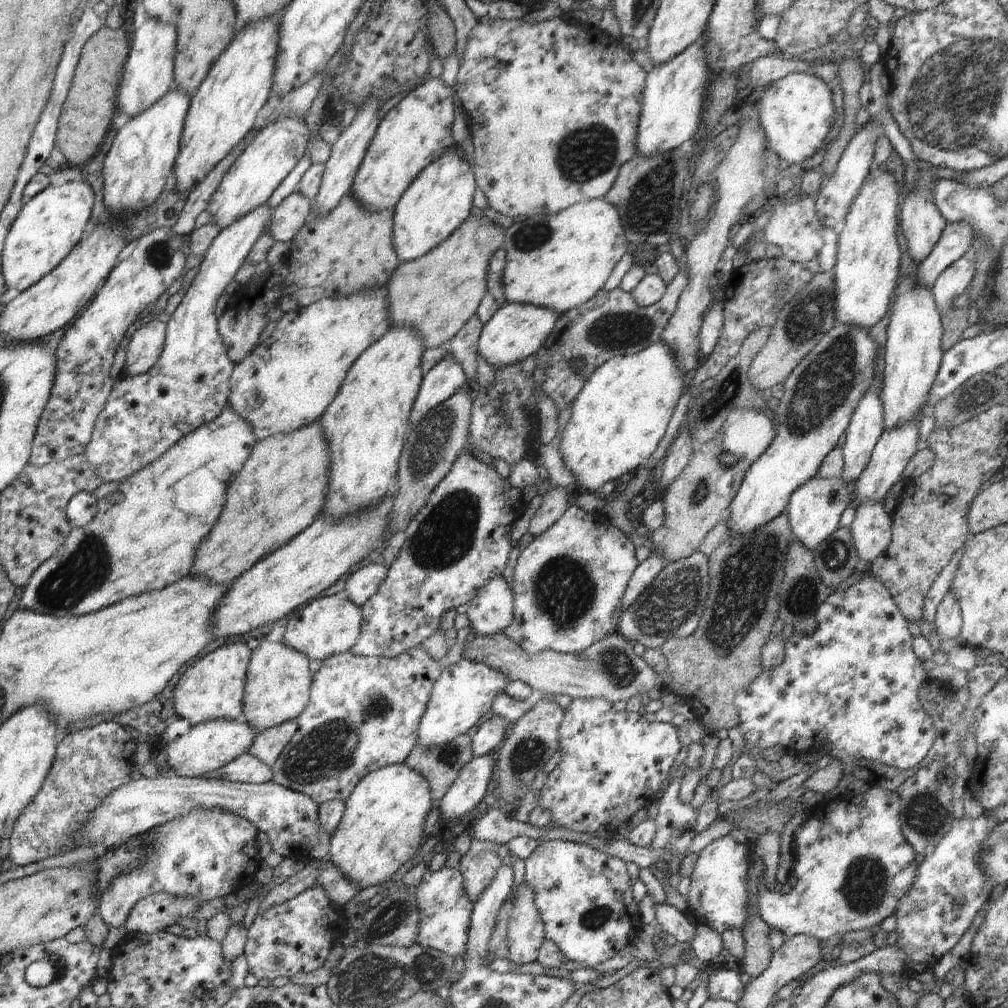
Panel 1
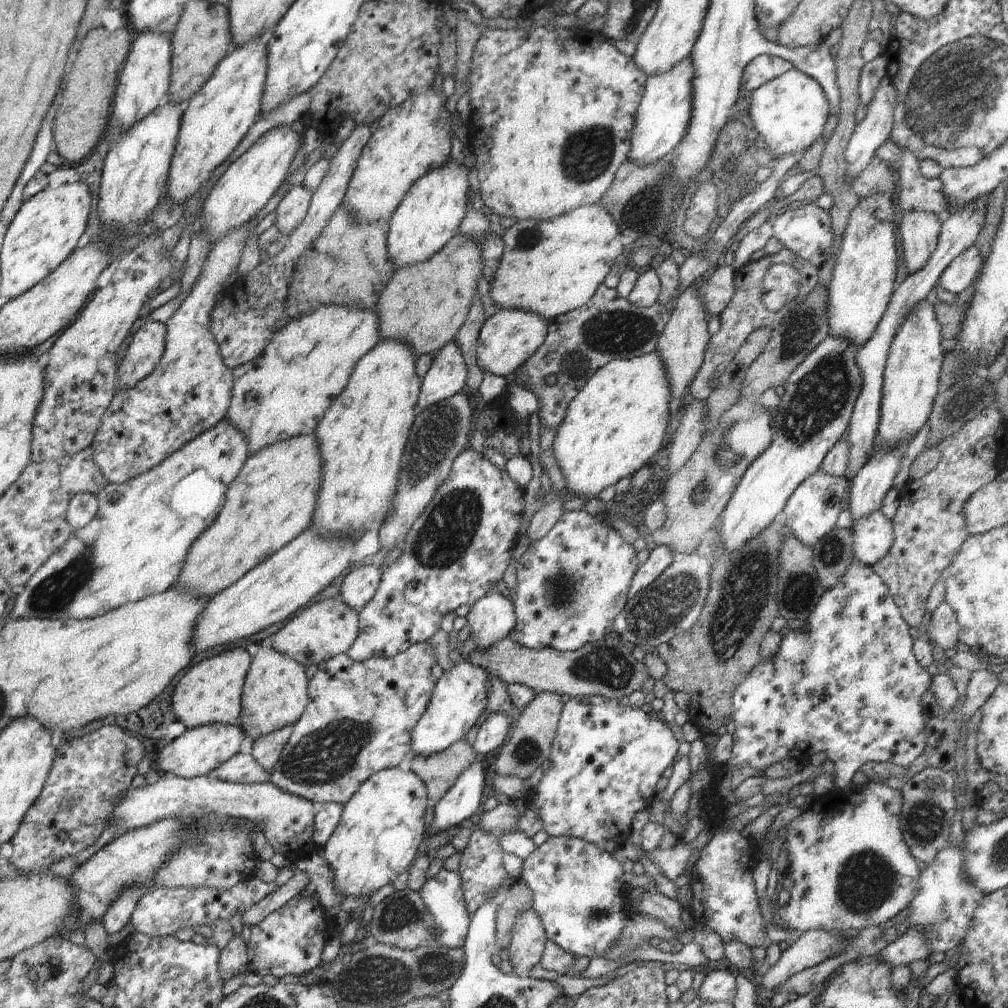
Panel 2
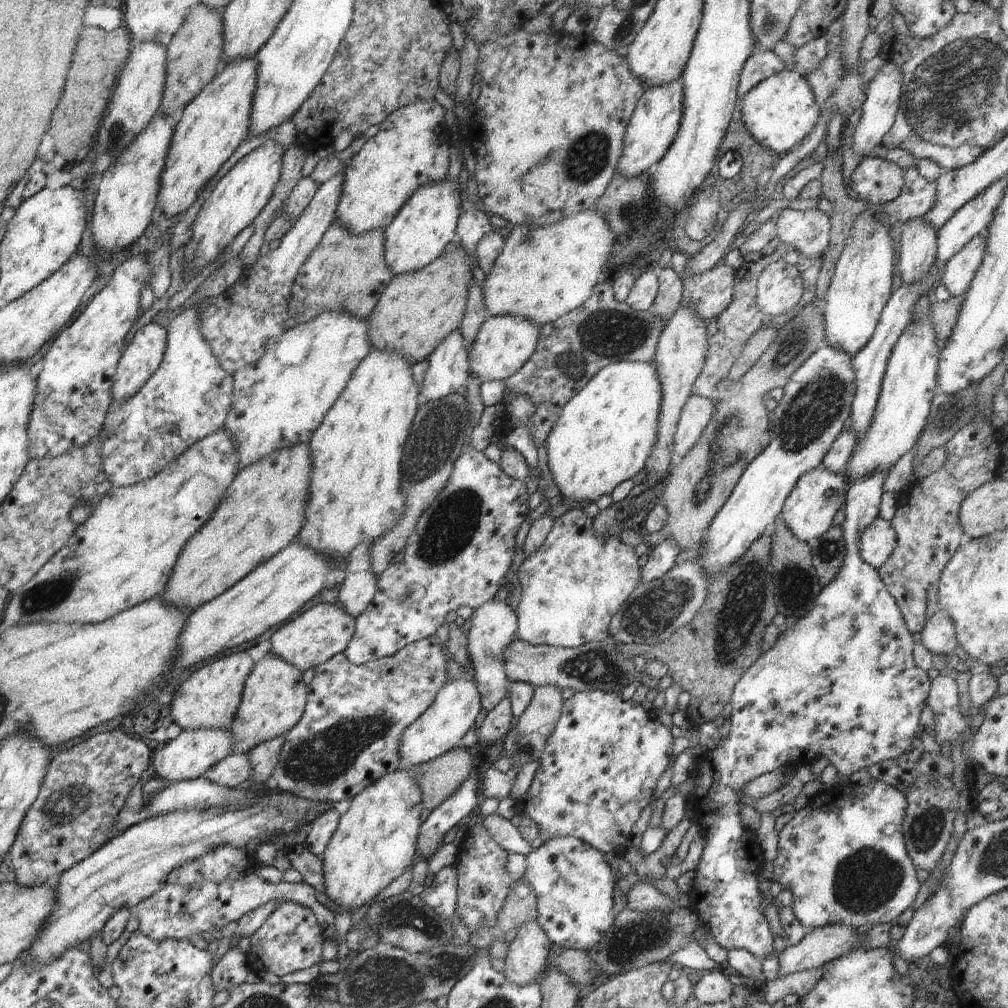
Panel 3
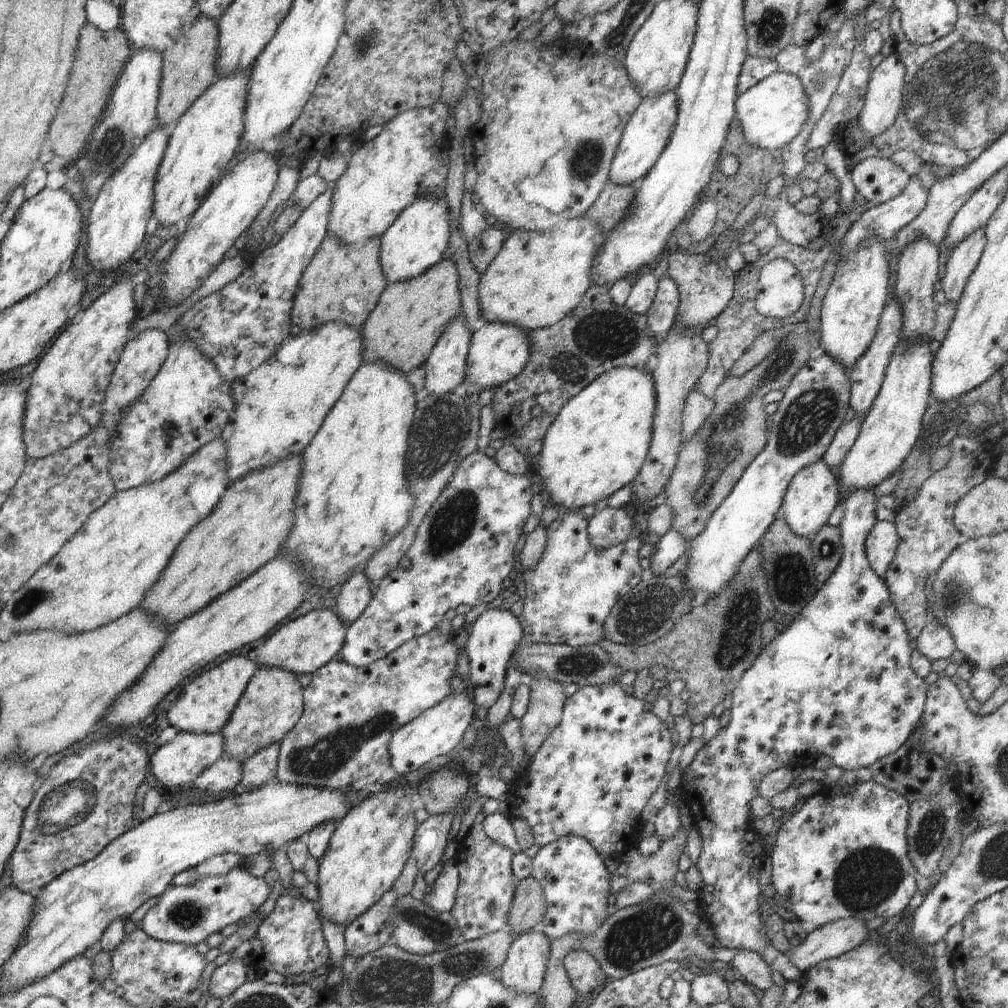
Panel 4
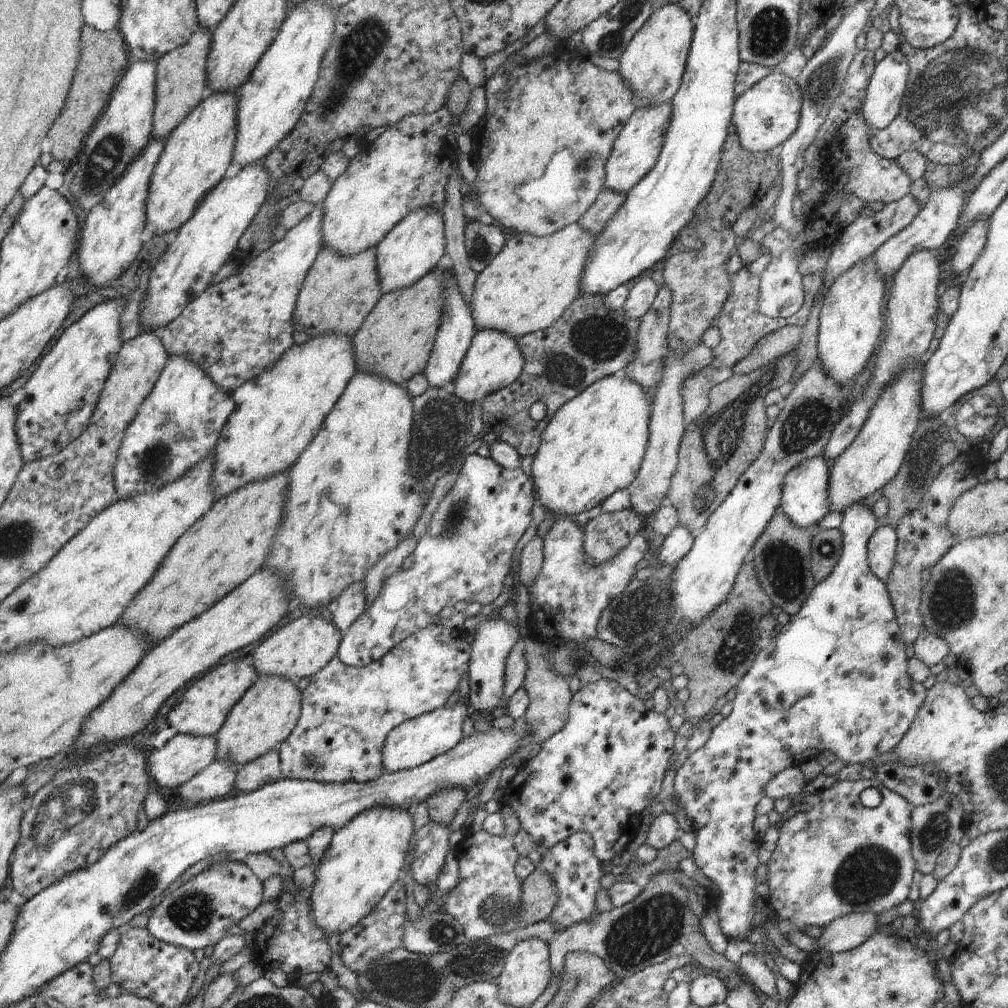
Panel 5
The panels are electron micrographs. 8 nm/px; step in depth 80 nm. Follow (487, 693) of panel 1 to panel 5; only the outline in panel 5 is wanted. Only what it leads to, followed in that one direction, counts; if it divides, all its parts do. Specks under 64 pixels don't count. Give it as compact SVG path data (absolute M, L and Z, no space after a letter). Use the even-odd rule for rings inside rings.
M458 702L454 708L442 707L395 726L384 739L382 766L390 773L407 771L448 752L462 738L462 723L471 715L466 711L467 708Z

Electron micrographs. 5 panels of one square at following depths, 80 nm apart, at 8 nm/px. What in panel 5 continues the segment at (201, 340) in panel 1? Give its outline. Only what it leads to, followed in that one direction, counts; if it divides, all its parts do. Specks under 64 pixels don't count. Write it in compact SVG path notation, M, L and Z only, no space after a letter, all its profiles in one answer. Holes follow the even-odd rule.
M170 357L155 387L124 431L113 476L118 500L158 492L206 459L215 450L220 431L234 407L231 395L219 389L194 361Z

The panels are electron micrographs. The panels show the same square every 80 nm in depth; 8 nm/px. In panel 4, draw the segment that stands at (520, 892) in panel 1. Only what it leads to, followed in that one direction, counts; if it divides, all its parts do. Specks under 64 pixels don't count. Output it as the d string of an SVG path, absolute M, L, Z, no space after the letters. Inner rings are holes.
M530 930L514 939L500 967L500 982L516 995L538 996L544 984L551 940L543 933Z

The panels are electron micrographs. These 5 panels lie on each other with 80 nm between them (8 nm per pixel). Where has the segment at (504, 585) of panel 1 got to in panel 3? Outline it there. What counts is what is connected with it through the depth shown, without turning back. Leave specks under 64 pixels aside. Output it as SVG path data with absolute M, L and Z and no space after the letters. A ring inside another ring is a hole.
M488 601L479 606L470 617L467 626L468 654L477 692L484 710L491 711L498 701L508 695L510 682L505 671L504 651L517 636L517 616L506 602Z

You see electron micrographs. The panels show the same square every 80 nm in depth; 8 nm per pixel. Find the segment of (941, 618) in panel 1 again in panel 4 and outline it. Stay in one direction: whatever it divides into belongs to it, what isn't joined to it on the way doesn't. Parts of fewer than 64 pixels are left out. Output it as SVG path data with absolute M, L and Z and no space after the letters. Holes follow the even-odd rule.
M928 621L916 639L917 649L922 656L928 657L931 662L941 658L949 658L955 651L953 636L940 623Z

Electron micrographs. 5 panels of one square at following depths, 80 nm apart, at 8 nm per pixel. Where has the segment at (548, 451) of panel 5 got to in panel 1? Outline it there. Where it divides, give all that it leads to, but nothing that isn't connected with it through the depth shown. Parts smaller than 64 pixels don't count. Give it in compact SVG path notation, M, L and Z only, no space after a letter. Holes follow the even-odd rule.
M660 342L633 355L612 357L596 368L573 400L571 416L562 433L560 454L566 468L574 475L573 487L600 495L600 488L606 482L618 480L626 472L635 473L642 468L656 452L678 399L686 391L683 379L671 351Z

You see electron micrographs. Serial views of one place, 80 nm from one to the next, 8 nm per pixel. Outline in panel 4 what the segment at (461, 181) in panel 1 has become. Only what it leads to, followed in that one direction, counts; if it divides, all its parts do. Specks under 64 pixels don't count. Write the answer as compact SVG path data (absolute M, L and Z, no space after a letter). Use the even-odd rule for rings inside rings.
M445 196L420 197L398 215L392 226L379 238L379 259L388 284L416 278L443 260L443 256L448 254L450 220Z

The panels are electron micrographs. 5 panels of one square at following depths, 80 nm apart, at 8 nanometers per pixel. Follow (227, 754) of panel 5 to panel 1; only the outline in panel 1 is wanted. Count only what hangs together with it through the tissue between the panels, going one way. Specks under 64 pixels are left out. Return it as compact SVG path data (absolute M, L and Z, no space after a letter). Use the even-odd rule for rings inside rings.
M265 637L251 650L242 704L245 722L251 725L256 735L286 721L297 719L304 712L313 681L309 664L310 660L306 655L282 643L269 642Z

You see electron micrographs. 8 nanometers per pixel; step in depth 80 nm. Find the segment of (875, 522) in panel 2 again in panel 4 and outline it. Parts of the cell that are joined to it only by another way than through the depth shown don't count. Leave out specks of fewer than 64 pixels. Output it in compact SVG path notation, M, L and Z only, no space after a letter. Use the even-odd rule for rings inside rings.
M892 519L877 521L868 533L865 542L867 559L872 570L883 579L890 563L894 560L898 546L896 525Z

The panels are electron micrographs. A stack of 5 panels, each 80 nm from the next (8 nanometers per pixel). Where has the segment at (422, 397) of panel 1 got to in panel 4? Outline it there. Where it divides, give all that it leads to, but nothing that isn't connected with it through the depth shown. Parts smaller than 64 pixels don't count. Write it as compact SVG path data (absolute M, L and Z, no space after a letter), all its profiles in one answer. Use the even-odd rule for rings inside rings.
M463 314L452 320L440 335L428 360L422 366L425 370L425 387L430 395L440 396L452 393L454 388L462 384L467 370L467 354L469 353L471 336L471 330L467 327Z

